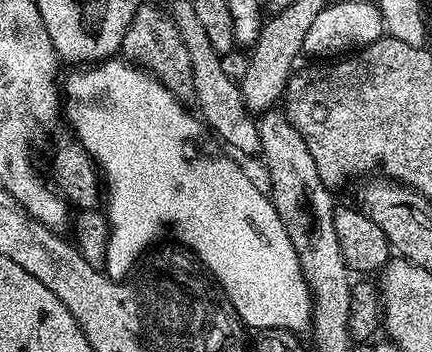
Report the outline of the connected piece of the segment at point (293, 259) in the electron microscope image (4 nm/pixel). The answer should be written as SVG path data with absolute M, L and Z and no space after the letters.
M108 58L96 63L90 70L72 72L75 73L68 78L67 84L65 80L65 120L67 116L72 130L75 131L74 139L83 147L84 152L94 160L96 168L101 173L102 183L105 185L105 215L109 231L107 233L107 253L103 255L102 271L106 272L112 280L122 281L128 275L129 270L134 269L136 262L144 255L143 243L149 237L155 236L155 232L159 232L159 228L175 228L175 232L179 232L179 236L183 236L183 240L189 241L189 246L199 248L199 252L203 252L203 260L209 261L215 267L220 288L233 302L240 320L248 329L288 328L296 334L306 333L311 327L311 287L307 285L307 279L301 270L297 250L293 250L293 242L289 242L289 234L273 206L270 195L264 189L262 192L247 177L246 170L238 164L240 161L234 155L224 151L220 141L212 135L198 115L192 114L190 116L187 113L188 105L184 101L179 100L156 76L152 76L144 68L138 67L123 58Z

